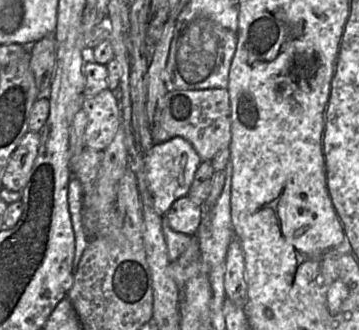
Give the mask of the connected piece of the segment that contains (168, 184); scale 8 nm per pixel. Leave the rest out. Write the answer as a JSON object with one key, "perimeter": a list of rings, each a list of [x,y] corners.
{"perimeter":[[[182,137],[156,143],[146,157],[146,176],[156,213],[164,216],[173,203],[187,196],[201,159],[192,144]]]}

